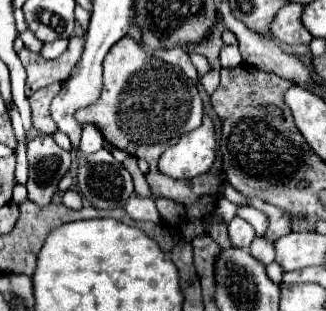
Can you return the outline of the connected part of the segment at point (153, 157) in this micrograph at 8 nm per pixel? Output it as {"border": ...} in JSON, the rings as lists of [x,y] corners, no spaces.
{"border":[[[126,35],[124,39],[120,39],[112,49],[110,49],[110,55],[106,55],[106,63],[104,63],[104,89],[102,89],[102,95],[98,99],[98,103],[94,107],[88,107],[88,109],[82,109],[78,111],[76,119],[80,123],[92,123],[96,125],[96,129],[104,135],[104,139],[126,151],[128,155],[132,157],[140,157],[140,159],[146,159],[150,169],[148,169],[148,185],[152,189],[154,195],[158,197],[166,197],[166,199],[172,199],[180,205],[192,205],[196,203],[202,195],[220,195],[222,193],[222,187],[218,187],[218,179],[214,173],[206,173],[198,179],[182,179],[182,181],[176,181],[176,179],[170,179],[168,175],[162,175],[156,167],[162,151],[166,149],[166,143],[170,139],[170,133],[172,131],[178,131],[178,129],[186,130],[190,132],[196,127],[202,125],[202,117],[204,117],[204,109],[202,109],[202,99],[200,99],[200,93],[196,89],[196,83],[192,79],[188,79],[184,75],[184,71],[178,67],[178,65],[172,65],[172,63],[166,63],[162,59],[156,59],[154,55],[150,55],[138,41],[134,41],[130,35]]]}

